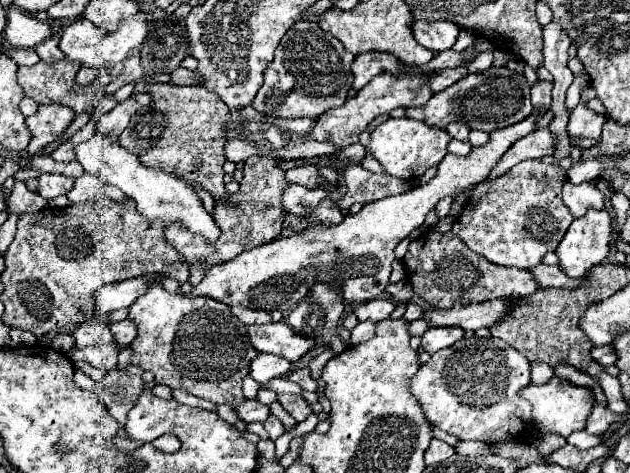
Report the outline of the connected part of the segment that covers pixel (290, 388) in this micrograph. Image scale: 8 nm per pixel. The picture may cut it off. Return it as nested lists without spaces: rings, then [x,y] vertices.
[[[275,378],[269,383],[262,384],[261,389],[271,389],[277,394],[290,393],[302,396],[303,388],[295,382],[288,380],[287,378]]]

